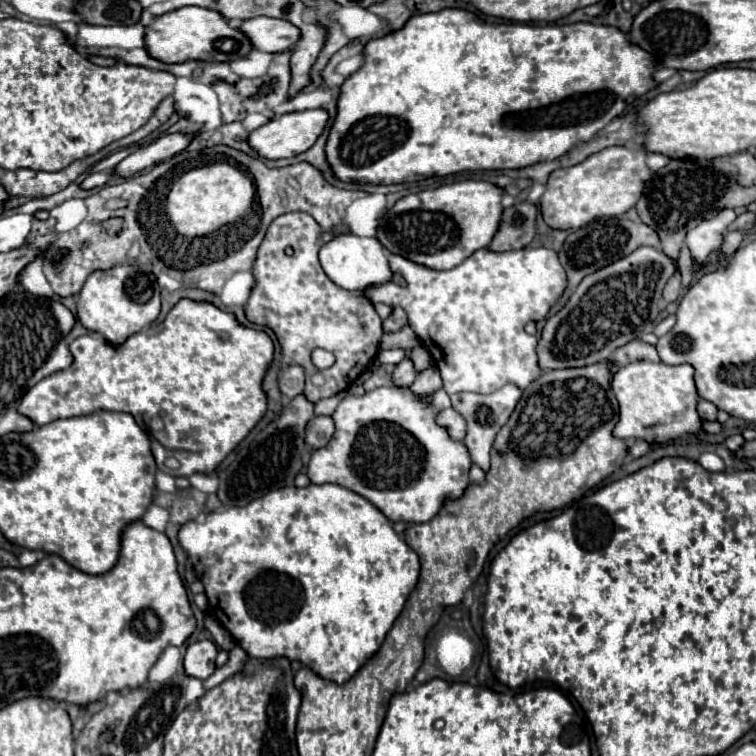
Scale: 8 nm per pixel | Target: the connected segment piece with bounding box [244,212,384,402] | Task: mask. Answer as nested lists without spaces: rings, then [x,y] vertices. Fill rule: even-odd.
[[[288,212],[274,218],[252,264],[256,284],[244,306],[246,318],[252,324],[268,326],[276,334],[280,342],[280,368],[302,364],[306,372],[304,396],[310,402],[344,392],[360,374],[364,374],[378,356],[384,332],[372,302],[358,290],[338,288],[322,270],[318,252],[332,238],[334,234],[322,230],[306,212]],[[318,346],[336,356],[334,366],[322,370],[322,386],[312,384],[312,374],[320,370],[312,364],[310,352]]]

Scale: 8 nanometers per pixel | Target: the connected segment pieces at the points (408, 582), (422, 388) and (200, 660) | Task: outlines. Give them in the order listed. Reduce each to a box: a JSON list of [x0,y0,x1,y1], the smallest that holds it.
[[178,484,420,684],[410,366,442,394],[184,640,216,680]]

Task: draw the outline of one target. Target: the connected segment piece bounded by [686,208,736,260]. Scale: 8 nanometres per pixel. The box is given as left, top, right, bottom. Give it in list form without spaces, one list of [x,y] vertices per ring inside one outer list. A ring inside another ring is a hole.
[[[730,208],[718,212],[718,216],[710,218],[710,220],[702,220],[686,236],[686,244],[688,244],[690,252],[698,260],[704,260],[712,250],[716,250],[722,244],[724,232],[734,220],[736,220],[736,212]]]

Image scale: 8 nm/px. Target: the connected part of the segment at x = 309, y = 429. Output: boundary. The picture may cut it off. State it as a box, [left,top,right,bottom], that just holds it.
[306,416,334,450]

